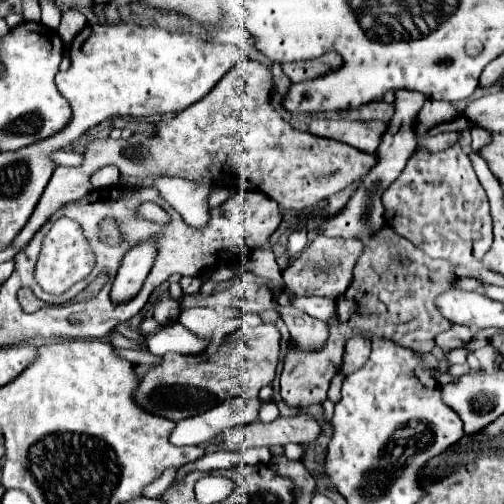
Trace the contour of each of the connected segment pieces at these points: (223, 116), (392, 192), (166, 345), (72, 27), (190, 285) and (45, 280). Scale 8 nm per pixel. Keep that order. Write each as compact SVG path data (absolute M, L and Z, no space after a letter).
M253 59L239 61L197 105L191 105L169 121L161 121L153 139L131 135L127 141L107 137L89 143L83 165L59 165L55 169L37 209L9 247L23 249L31 241L33 233L61 205L90 193L93 189L90 177L103 165L117 165L121 171L121 183L131 189L145 187L143 179L151 175L177 175L195 181L213 181L233 189L239 187L241 191L261 191L287 211L313 207L353 181L365 177L369 169L377 165L377 153L363 153L333 139L301 133L289 123L279 121L281 117L269 107L269 95L265 95L265 101L255 99L253 103L253 87L271 87L271 65Z
M453 145L439 153L419 149L415 155L409 157L401 175L383 191L381 201L385 207L385 225L391 227L397 235L413 241L413 245L425 251L429 257L447 259L451 265L471 265L479 263L491 249L493 233L487 195L471 167L467 153L459 145Z
M179 323L161 327L159 331L155 331L147 337L147 351L157 357L161 357L165 353L195 355L195 353L201 353L201 349L205 349L205 347L207 347L207 341L193 337L193 333L189 333Z
M65 9L61 13L61 23L57 27L57 33L65 43L71 43L73 37L87 25L87 17L79 9Z
M181 277L179 283L181 283L183 293L197 293L201 283L203 283L203 279L201 277Z
M61 217L51 225L49 233L43 239L43 247L35 265L34 276L37 283L41 285L43 291L53 293L53 295L61 295L71 285L85 279L93 271L95 261L97 261L89 241L85 239L85 233L81 231L81 225L77 221L71 221L71 223L69 221L71 221L69 217Z

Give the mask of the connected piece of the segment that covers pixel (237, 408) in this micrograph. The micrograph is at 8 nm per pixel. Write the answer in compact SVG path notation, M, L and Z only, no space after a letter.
M233 397L223 401L215 409L209 409L197 417L189 417L179 421L171 433L173 445L201 445L211 441L223 429L253 423L259 417L259 409L263 407L263 399L247 399L247 397Z

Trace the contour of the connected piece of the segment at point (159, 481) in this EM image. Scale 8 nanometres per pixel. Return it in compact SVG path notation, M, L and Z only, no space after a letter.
M175 467L165 469L161 477L157 477L153 483L149 483L149 485L143 489L143 497L159 497L159 495L175 481L175 475L177 475L177 469L175 469Z

